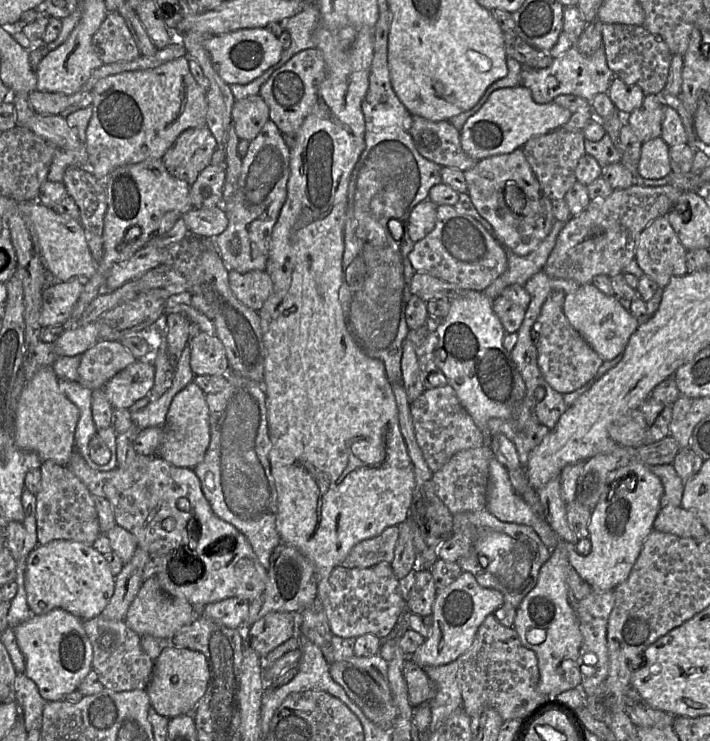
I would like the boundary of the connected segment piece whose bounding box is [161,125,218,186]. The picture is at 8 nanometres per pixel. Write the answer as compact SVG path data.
M205 125L181 133L164 153L162 162L177 179L193 185L203 169L211 164L217 142Z

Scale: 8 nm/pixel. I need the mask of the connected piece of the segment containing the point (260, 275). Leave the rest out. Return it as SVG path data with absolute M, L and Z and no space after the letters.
M229 270L229 286L242 304L257 312L263 307L273 289L269 274L261 270L246 273Z

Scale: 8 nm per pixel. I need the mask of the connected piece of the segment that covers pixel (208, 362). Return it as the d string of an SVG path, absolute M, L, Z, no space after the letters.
M200 332L190 341L190 366L195 376L223 376L229 371L226 351L221 340Z

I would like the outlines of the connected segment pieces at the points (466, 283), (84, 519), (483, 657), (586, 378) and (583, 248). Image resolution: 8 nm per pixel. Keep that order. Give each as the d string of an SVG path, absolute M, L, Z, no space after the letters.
M454 206L437 207L436 223L433 230L415 243L408 259L415 273L428 274L464 290L482 292L507 269L505 248L474 218L457 212Z
M51 460L41 463L41 483L36 494L38 544L54 540L73 540L93 545L101 535L99 519L91 493L65 466Z
M489 614L479 626L471 647L456 660L457 679L462 694L462 707L473 717L484 709L494 709L503 721L520 719L547 696L538 689L538 660L533 650L524 646L514 627L505 627L493 614Z
M552 291L545 300L535 330L537 332L538 367L544 380L557 392L573 392L593 379L604 362L574 329L563 312L566 294Z
M667 184L657 187L632 185L626 189L616 189L604 199L592 200L577 216L565 224L557 236L543 271L551 278L573 280L579 285L590 284L597 275L609 277L623 273L626 265L635 257L635 249L641 232L656 218L667 215L684 191Z

